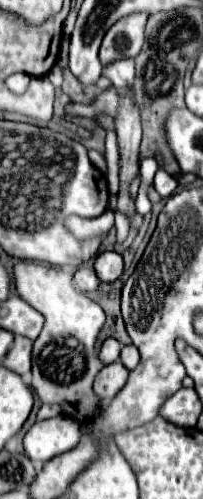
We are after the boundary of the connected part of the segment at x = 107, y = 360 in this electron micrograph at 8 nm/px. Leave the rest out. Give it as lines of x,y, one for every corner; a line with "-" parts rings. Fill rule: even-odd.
107,338
101,346
99,358
101,358
103,364
113,364
113,362
119,360
119,354
121,354
121,344
115,338

